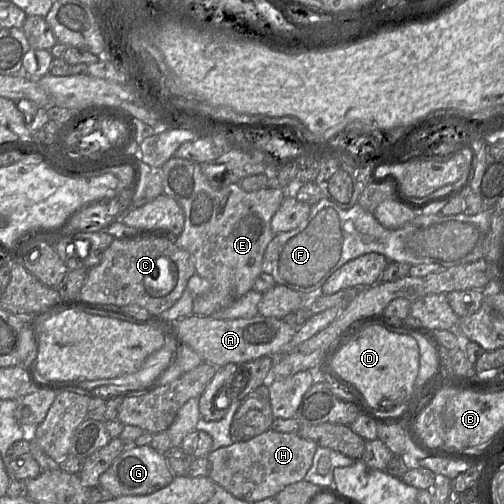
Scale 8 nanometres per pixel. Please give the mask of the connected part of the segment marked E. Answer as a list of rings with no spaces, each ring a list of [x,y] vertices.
[[[174,156],[162,165],[161,180],[163,193],[176,200],[184,212],[184,228],[174,239],[175,244],[193,255],[196,273],[211,284],[208,293],[194,296],[193,314],[216,315],[221,309],[253,289],[256,279],[263,273],[264,253],[275,235],[271,228],[271,221],[286,198],[288,190],[279,186],[270,186],[247,192],[239,184],[214,189],[203,175],[199,163]]]

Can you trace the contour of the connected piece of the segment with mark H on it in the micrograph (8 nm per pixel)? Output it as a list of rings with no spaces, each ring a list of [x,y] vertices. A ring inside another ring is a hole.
[[[269,429],[250,440],[234,442],[229,446],[212,450],[207,456],[210,463],[209,478],[236,498],[248,503],[275,497],[289,484],[304,479],[312,465],[317,447],[314,441],[304,439],[297,433],[282,433]]]

